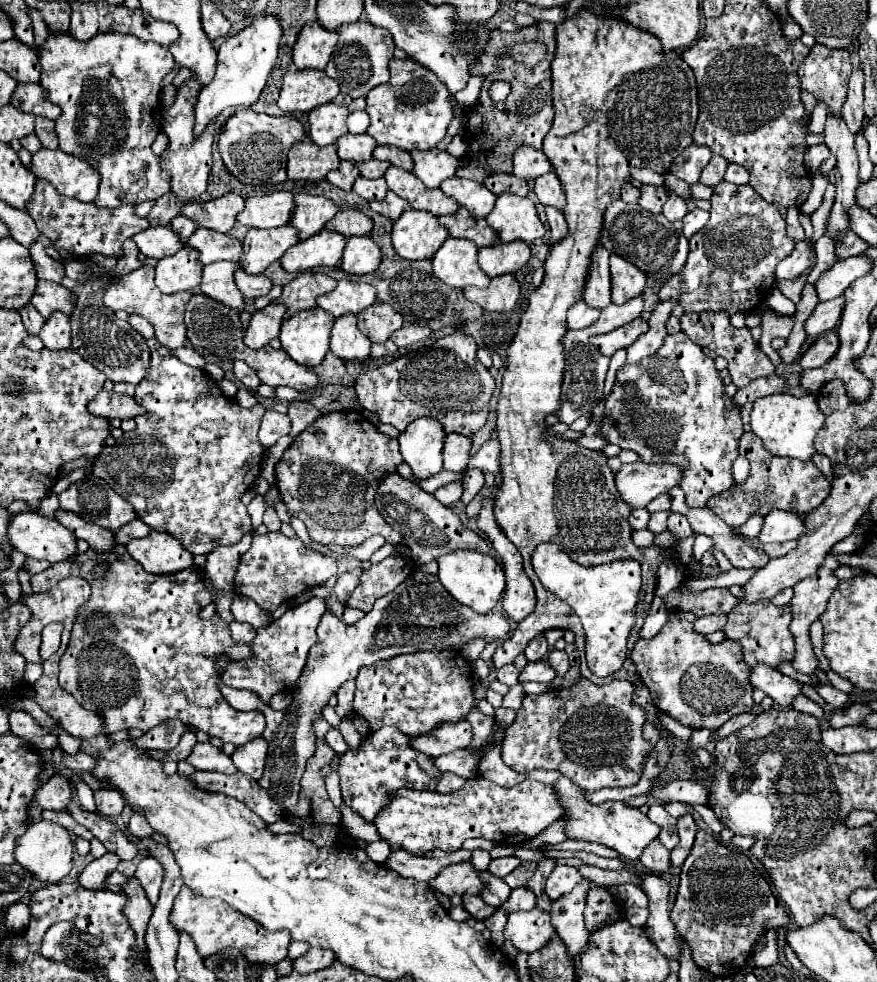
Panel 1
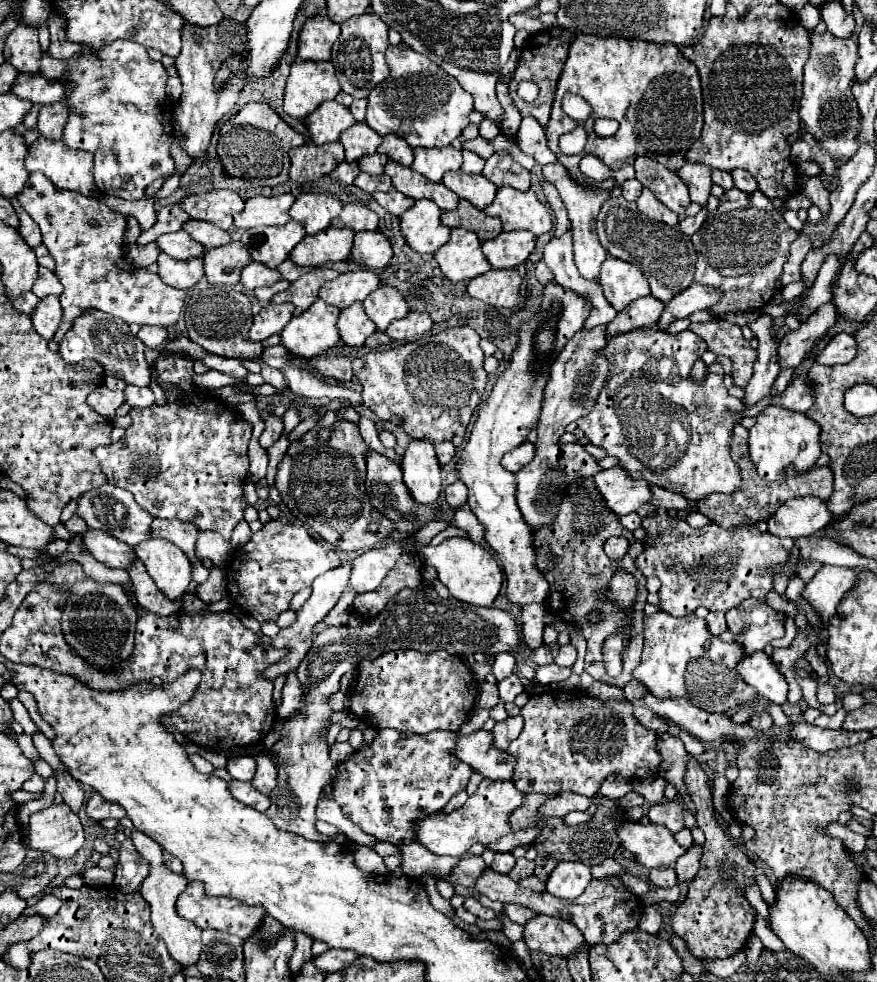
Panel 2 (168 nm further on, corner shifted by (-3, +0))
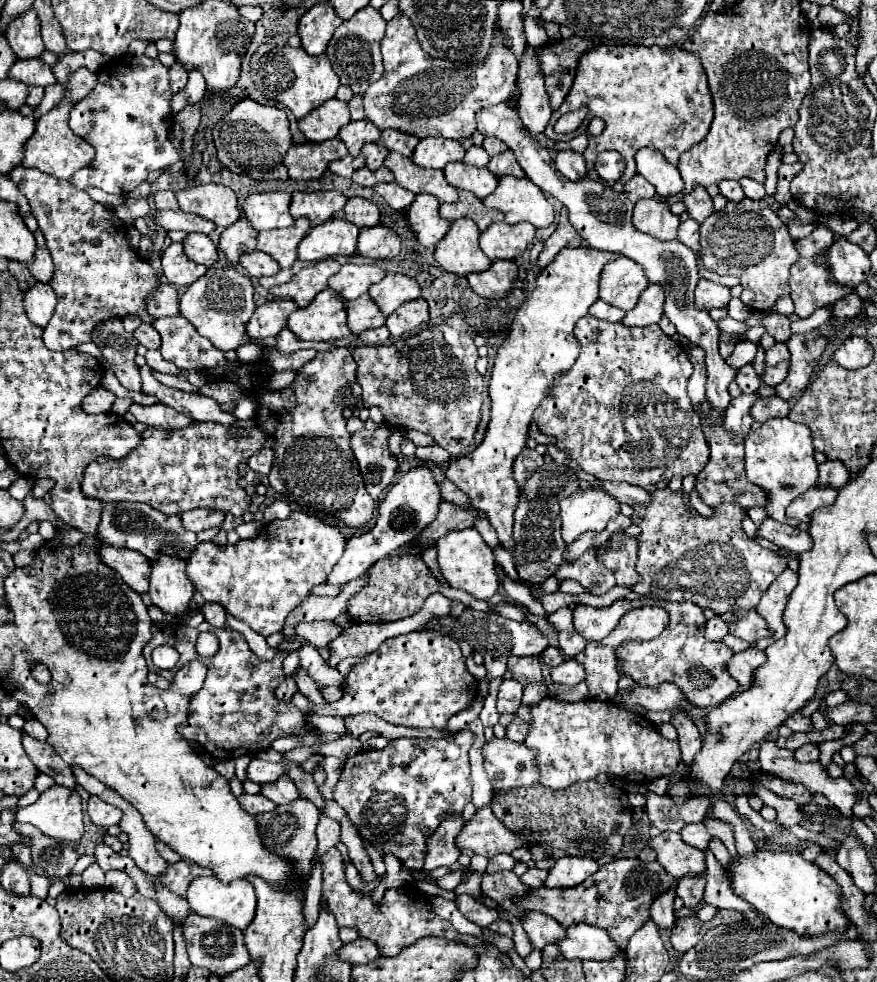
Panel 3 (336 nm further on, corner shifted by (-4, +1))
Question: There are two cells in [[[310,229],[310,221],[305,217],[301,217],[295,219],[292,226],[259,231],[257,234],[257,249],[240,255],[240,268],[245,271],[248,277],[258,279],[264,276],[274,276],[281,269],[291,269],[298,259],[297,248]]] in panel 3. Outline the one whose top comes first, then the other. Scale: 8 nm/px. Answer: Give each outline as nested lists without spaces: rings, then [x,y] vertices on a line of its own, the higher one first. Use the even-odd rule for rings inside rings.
[[[301,217],[292,226],[259,231],[257,249],[274,258],[280,269],[291,269],[298,259],[297,248],[310,229],[310,221]]]
[[[258,249],[240,255],[239,266],[248,277],[258,279],[264,276],[274,276],[281,270],[274,258]]]

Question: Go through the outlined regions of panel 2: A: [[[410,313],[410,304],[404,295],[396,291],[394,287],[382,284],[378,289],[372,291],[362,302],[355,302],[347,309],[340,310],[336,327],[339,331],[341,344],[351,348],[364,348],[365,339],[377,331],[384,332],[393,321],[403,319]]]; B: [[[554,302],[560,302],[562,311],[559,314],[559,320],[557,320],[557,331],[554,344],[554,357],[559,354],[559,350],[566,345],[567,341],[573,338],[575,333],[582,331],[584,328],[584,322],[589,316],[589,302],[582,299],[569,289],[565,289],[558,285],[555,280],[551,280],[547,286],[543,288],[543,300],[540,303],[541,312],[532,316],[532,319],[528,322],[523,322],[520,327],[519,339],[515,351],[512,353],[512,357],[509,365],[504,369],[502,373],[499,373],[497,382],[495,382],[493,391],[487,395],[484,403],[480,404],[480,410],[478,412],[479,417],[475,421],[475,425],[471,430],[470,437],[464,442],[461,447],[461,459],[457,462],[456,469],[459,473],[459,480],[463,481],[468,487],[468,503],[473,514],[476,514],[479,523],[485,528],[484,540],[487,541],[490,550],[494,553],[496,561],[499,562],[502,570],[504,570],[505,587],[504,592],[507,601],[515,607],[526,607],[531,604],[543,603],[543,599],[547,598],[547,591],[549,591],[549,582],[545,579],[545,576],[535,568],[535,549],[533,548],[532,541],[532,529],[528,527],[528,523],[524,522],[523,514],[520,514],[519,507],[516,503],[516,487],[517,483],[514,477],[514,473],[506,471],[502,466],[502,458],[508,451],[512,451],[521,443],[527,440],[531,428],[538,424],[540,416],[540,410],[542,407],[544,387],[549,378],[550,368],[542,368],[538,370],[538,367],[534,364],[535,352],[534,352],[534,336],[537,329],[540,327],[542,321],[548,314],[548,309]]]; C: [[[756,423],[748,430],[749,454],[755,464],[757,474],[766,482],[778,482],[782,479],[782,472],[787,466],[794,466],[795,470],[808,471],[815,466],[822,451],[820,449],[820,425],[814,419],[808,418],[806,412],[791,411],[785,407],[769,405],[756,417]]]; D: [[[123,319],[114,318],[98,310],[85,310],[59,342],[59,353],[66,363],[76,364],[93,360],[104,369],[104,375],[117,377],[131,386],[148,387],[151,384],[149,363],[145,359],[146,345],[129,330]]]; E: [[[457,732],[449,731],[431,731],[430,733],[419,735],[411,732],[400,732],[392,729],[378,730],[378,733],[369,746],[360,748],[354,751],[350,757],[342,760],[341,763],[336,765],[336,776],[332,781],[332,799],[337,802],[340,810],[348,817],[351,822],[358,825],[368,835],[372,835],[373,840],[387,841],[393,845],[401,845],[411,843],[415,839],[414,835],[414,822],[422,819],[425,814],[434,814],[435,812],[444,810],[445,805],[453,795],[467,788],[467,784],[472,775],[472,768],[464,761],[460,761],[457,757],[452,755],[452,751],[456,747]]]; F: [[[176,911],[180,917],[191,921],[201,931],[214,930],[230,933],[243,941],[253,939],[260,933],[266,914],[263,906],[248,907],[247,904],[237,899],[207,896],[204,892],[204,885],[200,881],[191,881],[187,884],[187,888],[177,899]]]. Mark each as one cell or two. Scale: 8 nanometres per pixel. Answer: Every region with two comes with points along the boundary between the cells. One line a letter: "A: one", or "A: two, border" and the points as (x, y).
A: two, border (362, 302), (364, 313), (376, 328)
B: one
C: one
D: one
E: one
F: one

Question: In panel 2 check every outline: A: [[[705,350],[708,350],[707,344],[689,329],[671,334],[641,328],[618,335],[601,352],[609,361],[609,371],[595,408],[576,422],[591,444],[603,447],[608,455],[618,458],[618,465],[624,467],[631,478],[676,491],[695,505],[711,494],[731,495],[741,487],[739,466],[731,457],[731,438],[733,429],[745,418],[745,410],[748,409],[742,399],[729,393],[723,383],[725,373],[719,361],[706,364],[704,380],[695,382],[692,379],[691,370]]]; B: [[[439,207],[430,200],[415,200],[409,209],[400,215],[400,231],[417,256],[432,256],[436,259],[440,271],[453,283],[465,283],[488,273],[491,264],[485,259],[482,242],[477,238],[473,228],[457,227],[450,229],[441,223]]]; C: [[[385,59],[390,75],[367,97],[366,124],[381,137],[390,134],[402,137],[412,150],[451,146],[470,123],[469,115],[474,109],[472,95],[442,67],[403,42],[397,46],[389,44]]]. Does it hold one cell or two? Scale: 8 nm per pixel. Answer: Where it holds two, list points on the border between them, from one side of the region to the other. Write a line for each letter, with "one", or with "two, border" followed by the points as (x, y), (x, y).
A: one
B: two, border (451, 229), (449, 238), (432, 256)
C: one

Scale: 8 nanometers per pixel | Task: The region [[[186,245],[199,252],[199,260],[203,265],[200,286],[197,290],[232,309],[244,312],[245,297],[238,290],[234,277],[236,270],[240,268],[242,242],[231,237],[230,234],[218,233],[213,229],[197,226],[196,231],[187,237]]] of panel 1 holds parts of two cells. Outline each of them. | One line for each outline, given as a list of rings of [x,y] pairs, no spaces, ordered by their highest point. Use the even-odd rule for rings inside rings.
[[[199,226],[187,237],[186,245],[199,252],[202,265],[218,260],[239,261],[242,251],[242,242],[231,237],[230,234],[218,233],[213,229]]]
[[[218,260],[203,265],[200,286],[197,290],[232,309],[244,312],[245,297],[238,290],[234,277],[239,268],[239,261],[232,260]]]

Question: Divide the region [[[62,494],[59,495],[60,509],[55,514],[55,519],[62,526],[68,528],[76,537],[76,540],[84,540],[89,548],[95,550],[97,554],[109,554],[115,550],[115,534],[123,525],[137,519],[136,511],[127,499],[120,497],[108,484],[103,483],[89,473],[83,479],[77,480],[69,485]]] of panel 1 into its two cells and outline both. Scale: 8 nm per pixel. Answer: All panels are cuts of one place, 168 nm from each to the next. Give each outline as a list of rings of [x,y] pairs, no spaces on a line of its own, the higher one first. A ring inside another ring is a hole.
[[[89,472],[83,479],[77,480],[69,486],[59,495],[59,505],[61,509],[70,511],[84,519],[84,522],[92,523],[93,526],[104,527],[105,530],[116,534],[123,525],[137,519],[136,511],[127,499],[120,497],[119,493],[115,493],[108,484],[103,483]]]
[[[58,509],[55,519],[62,526],[68,528],[76,537],[76,540],[84,540],[89,548],[95,550],[97,554],[109,554],[115,550],[115,534],[112,531],[105,530],[104,527],[93,526],[92,523],[84,522],[78,515],[70,511]]]

